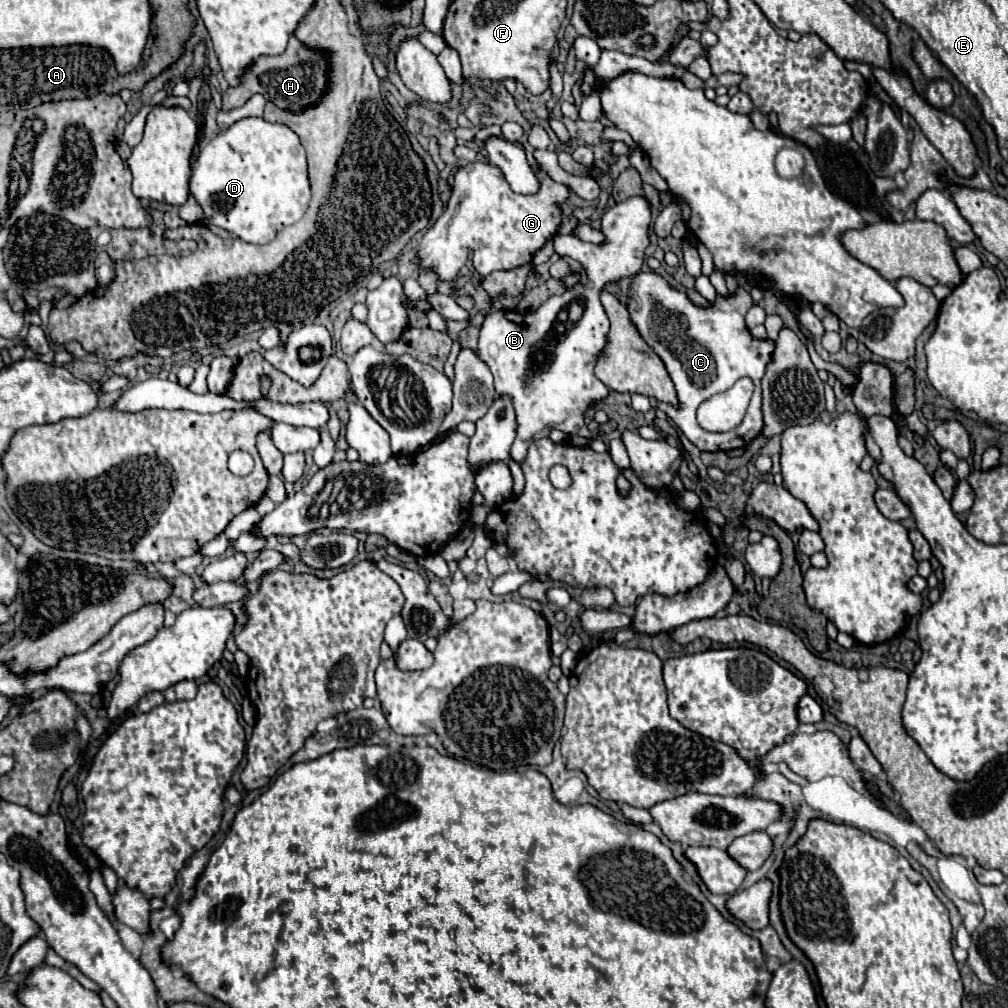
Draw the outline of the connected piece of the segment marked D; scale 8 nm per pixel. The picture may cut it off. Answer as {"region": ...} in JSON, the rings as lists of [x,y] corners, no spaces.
{"region":[[[243,118],[203,146],[193,164],[189,192],[203,208],[203,218],[237,238],[265,244],[307,210],[311,188],[307,158],[297,134],[263,118]]]}

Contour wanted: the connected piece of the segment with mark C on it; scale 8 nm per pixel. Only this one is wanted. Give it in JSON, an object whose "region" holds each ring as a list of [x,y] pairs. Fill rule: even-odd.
{"region":[[[639,272],[633,276],[633,282],[629,286],[627,310],[631,322],[635,324],[639,336],[643,336],[647,346],[663,360],[677,390],[679,406],[665,404],[659,400],[655,400],[653,406],[663,410],[669,416],[669,420],[673,420],[673,424],[699,450],[717,452],[717,450],[745,448],[763,430],[761,378],[763,372],[767,370],[767,364],[771,362],[769,354],[773,352],[773,342],[757,340],[749,334],[745,326],[745,314],[751,306],[753,300],[749,292],[739,288],[739,292],[731,294],[729,298],[717,296],[711,308],[699,308],[687,298],[685,292],[669,286],[669,282],[657,272]],[[743,376],[749,376],[753,380],[755,392],[741,426],[725,434],[705,432],[695,420],[699,404],[713,394],[729,390]]]}

